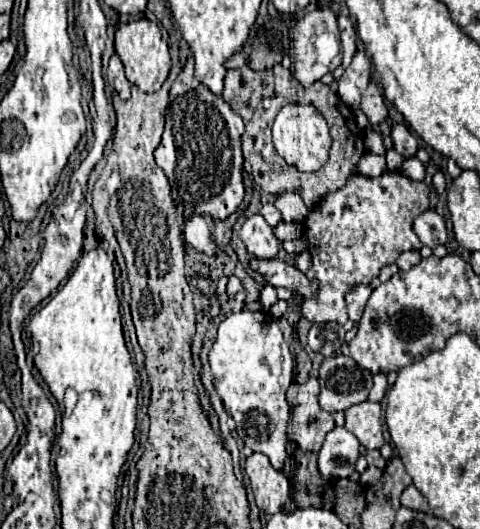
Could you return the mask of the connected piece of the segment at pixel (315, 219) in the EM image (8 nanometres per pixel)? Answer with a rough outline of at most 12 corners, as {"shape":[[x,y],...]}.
{"shape":[[354,174],[304,222],[313,324],[348,320],[344,294],[402,252],[428,186]]}

